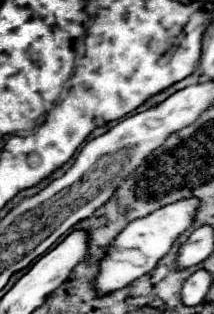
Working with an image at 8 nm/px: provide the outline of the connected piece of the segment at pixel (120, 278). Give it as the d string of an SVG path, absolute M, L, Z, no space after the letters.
M184 199L184 201L176 201L172 205L160 207L158 211L128 223L128 227L124 227L124 231L112 241L112 247L100 259L98 275L94 277L96 297L110 295L112 291L118 291L118 289L130 285L132 281L136 281L138 277L150 273L156 267L156 263L170 251L176 237L192 225L196 209L198 209L198 199Z

